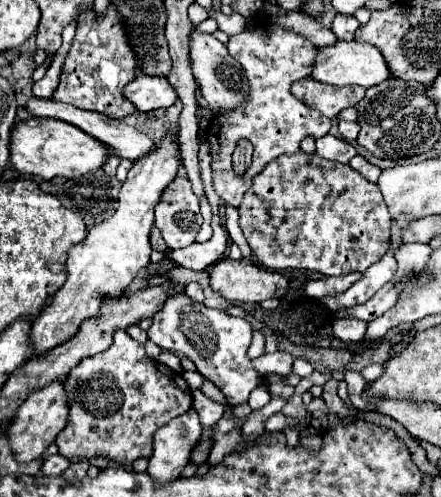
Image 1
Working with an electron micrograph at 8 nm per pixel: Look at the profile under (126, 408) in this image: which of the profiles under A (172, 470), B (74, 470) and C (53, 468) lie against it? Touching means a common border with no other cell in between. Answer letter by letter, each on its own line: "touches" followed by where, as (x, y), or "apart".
A: touches (163, 425)
B: touches (79, 459)
C: touches (65, 456)

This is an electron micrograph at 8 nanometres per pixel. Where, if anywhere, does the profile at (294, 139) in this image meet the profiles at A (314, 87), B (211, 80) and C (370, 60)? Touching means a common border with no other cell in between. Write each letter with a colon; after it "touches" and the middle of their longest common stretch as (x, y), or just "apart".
A: touches (304, 102)
B: touches (244, 77)
C: touches (315, 61)

